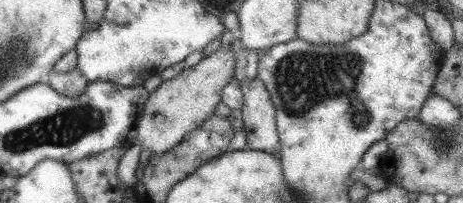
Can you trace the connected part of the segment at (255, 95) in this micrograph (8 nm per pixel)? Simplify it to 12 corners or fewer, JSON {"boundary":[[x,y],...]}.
{"boundary":[[240,81],[244,149],[278,155],[275,109],[264,84]]}

